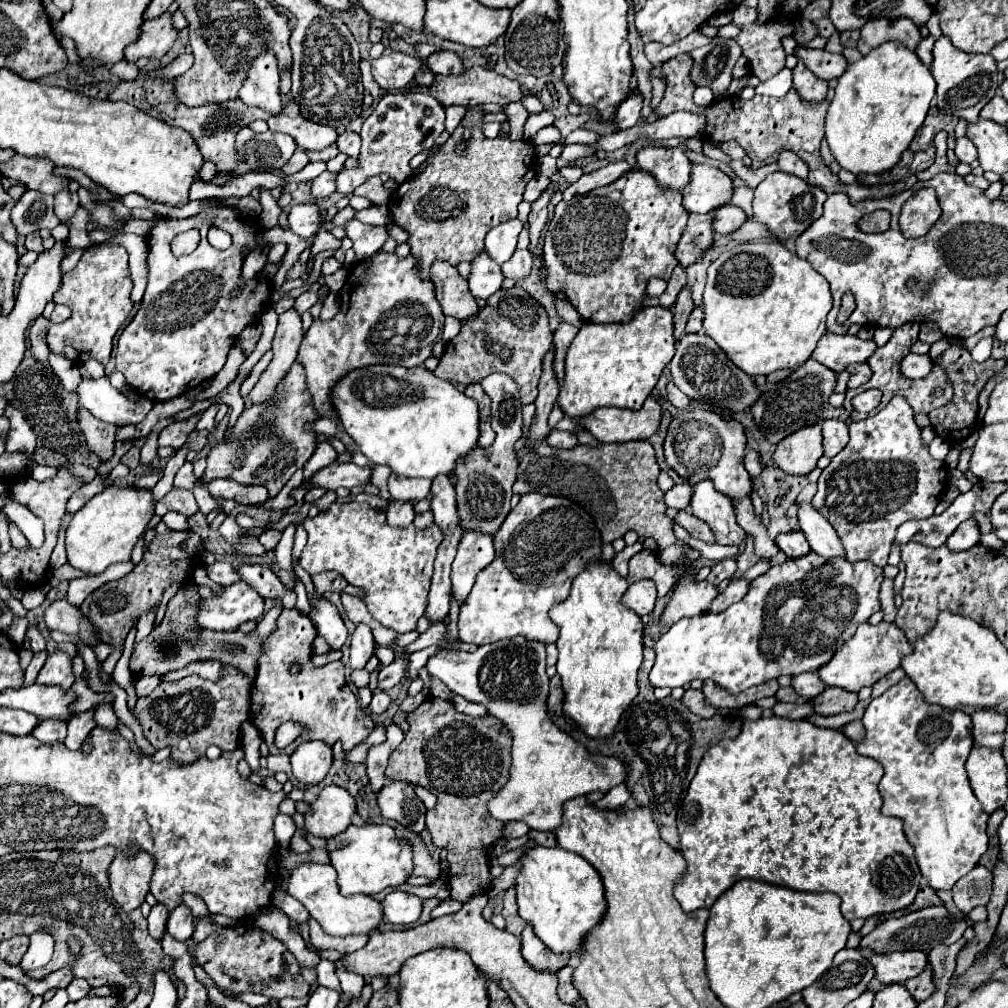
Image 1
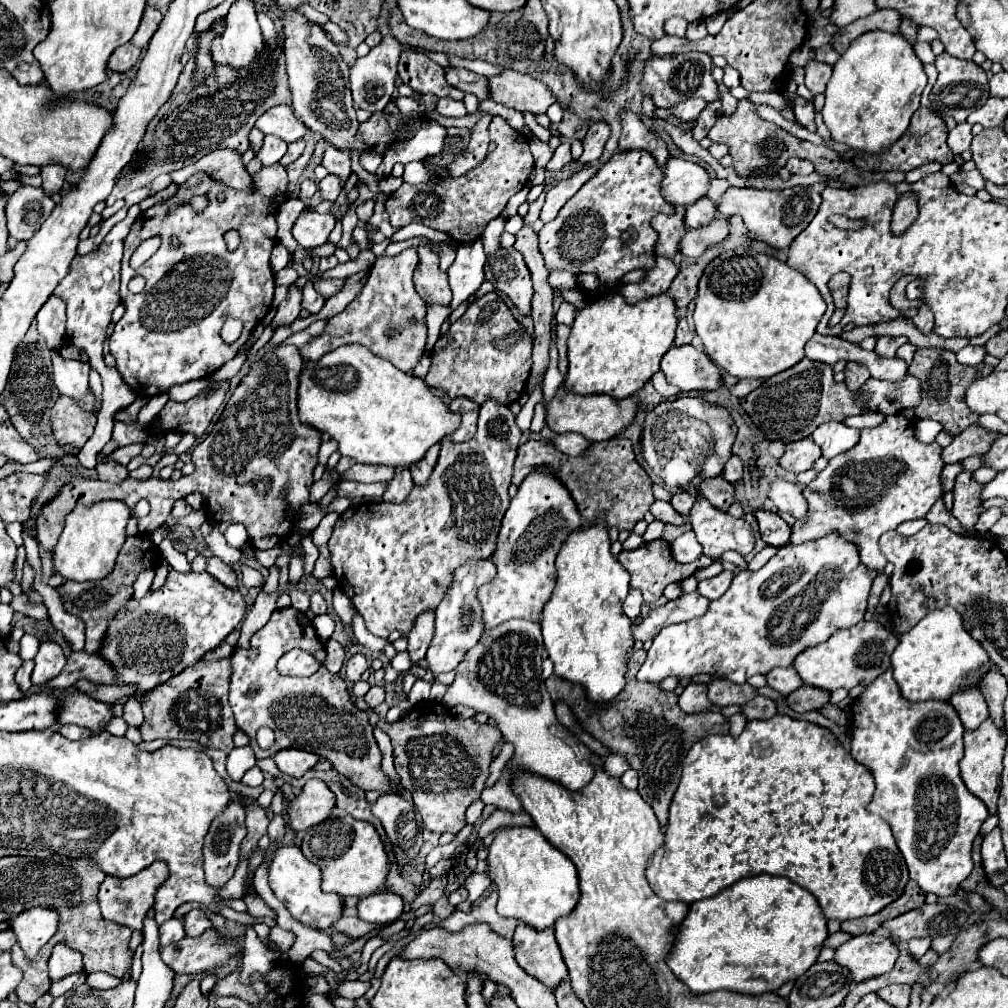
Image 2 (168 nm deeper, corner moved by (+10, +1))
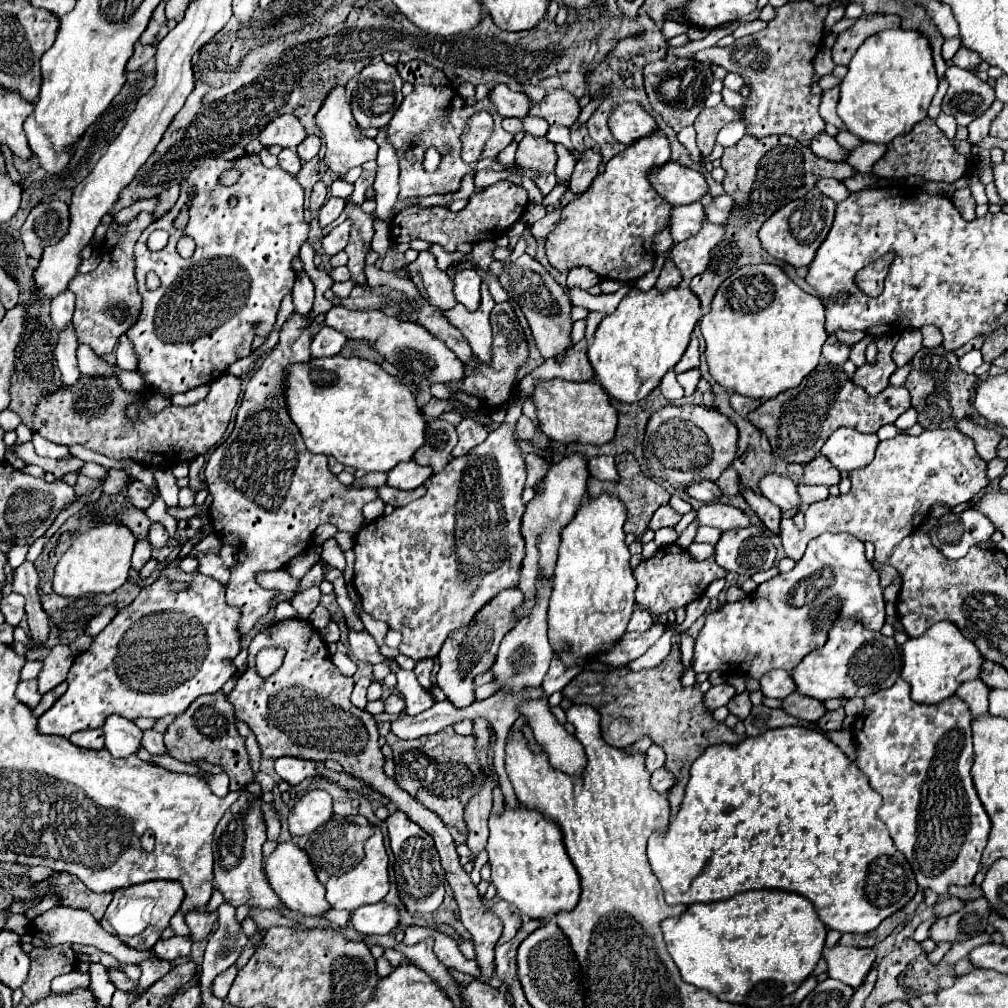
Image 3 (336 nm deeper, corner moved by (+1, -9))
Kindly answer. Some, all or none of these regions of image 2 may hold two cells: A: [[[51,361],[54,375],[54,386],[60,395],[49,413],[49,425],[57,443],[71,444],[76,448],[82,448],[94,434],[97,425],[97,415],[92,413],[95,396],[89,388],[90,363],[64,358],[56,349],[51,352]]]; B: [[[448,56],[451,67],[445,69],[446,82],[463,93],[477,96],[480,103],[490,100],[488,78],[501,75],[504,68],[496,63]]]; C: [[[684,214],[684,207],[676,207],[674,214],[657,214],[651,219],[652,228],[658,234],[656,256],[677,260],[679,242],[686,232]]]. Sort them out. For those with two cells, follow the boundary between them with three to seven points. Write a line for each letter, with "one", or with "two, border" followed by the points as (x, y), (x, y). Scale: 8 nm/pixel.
A: two, border (60, 395), (64, 394), (72, 397), (83, 408), (91, 411)
B: two, border (451, 67), (463, 67), (488, 77)
C: one

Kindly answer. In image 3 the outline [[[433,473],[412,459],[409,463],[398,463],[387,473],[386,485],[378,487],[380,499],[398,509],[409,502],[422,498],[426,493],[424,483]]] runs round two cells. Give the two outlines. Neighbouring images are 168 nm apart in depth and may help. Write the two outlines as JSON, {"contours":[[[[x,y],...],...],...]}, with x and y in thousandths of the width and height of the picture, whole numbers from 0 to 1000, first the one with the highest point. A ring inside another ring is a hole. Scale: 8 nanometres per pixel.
{"contours":[[[[409,455],[406,459],[395,459],[390,466],[386,466],[383,481],[394,486],[412,486],[421,481],[428,471],[428,464],[419,463]]],[[[380,481],[375,483],[374,486],[377,495],[379,495],[382,500],[386,500],[392,505],[399,504],[399,502],[403,502],[406,498],[414,496],[414,494],[419,494],[423,489],[421,481],[416,482],[412,486],[405,487],[394,486],[393,484],[388,484],[388,482]]]]}

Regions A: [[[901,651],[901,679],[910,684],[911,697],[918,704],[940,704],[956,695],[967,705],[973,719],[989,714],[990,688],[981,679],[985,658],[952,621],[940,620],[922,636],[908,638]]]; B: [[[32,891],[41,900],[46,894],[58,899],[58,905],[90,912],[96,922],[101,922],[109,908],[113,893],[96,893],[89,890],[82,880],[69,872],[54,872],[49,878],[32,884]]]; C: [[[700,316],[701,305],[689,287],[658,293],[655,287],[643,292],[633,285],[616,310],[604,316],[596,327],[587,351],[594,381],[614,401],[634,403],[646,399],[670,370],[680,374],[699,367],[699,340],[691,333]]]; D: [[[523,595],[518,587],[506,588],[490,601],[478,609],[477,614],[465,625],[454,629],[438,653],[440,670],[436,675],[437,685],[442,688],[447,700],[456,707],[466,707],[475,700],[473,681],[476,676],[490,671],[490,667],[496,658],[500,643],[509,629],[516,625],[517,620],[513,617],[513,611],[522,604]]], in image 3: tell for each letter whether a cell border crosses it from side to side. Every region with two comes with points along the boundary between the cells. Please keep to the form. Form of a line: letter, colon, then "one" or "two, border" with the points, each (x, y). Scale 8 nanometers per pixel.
A: two, border (980, 677), (967, 680), (956, 690), (956, 694)
B: one
C: two, border (691, 336), (679, 360), (673, 366), (674, 368)
D: one

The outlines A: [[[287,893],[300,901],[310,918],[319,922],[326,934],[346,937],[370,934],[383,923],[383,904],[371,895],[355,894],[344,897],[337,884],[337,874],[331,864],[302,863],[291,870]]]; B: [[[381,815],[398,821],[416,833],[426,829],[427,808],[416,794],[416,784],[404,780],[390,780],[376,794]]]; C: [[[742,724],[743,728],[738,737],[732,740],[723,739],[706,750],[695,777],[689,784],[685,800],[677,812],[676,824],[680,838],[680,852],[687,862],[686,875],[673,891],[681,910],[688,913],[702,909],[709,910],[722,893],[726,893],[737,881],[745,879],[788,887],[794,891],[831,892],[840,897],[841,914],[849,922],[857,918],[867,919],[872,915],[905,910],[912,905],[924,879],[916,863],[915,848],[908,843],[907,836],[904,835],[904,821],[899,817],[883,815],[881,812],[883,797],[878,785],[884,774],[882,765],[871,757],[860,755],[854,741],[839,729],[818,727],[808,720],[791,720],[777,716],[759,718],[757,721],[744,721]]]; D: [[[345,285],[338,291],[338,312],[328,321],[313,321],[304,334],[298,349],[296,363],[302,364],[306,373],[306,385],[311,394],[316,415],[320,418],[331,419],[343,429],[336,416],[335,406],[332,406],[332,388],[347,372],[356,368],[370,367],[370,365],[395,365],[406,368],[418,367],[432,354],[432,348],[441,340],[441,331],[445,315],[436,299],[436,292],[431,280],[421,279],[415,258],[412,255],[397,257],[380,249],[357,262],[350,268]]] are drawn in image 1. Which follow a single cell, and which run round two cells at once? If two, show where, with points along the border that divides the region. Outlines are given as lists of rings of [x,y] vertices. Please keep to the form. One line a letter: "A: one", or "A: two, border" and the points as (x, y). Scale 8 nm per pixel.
A: one
B: one
C: one
D: one

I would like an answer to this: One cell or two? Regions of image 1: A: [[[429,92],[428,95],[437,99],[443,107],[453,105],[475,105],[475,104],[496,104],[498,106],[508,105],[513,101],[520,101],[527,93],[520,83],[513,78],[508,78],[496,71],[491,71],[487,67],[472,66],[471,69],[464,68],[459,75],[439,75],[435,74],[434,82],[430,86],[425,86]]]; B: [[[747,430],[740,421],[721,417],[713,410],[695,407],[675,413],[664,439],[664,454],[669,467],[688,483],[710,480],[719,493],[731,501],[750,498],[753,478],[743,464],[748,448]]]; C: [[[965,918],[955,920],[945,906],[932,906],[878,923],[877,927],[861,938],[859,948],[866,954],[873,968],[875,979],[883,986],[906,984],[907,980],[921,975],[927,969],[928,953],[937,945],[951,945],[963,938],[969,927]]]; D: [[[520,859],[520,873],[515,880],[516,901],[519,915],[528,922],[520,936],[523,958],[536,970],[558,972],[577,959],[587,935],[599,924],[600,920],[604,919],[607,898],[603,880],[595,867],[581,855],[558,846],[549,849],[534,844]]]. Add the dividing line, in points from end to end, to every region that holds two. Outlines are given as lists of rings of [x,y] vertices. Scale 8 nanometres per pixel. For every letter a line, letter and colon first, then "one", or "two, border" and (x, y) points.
A: one
B: one
C: two, border (865, 953), (867, 951), (883, 953), (908, 949), (924, 950), (927, 953)
D: two, border (528, 924), (552, 950), (555, 952), (566, 952), (573, 959)

